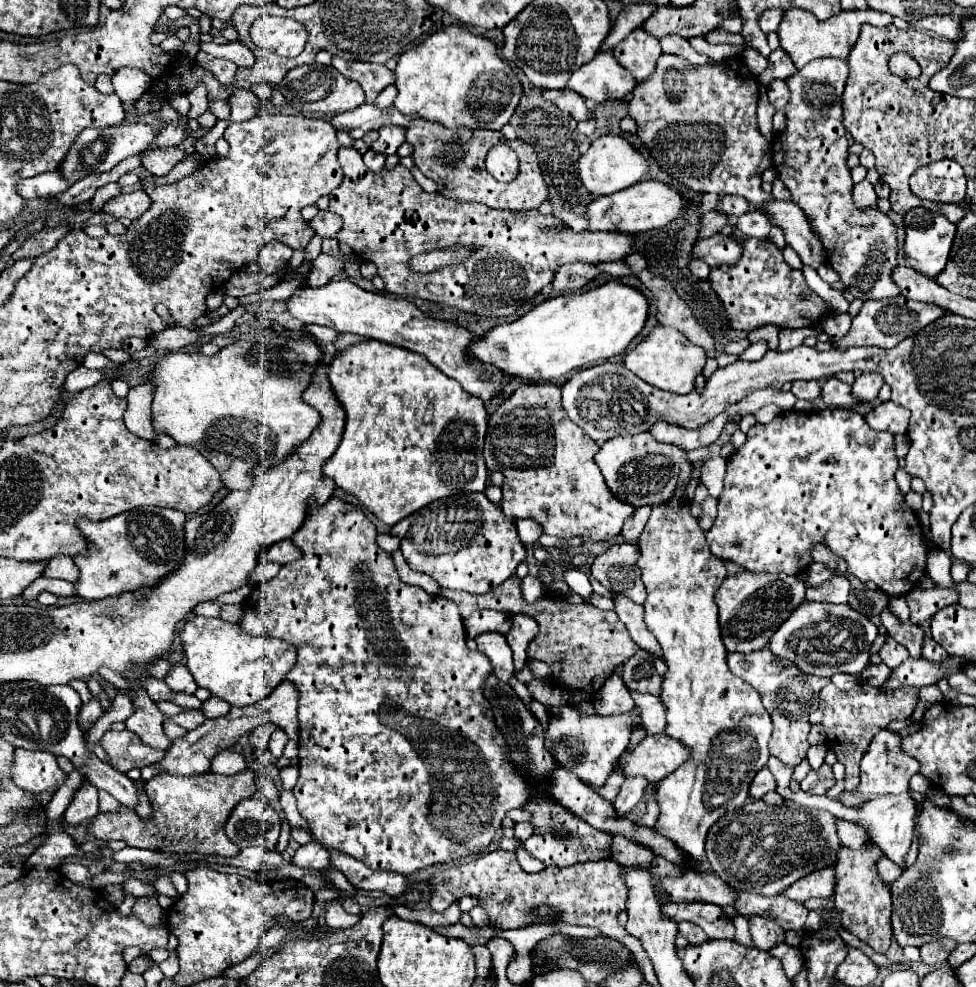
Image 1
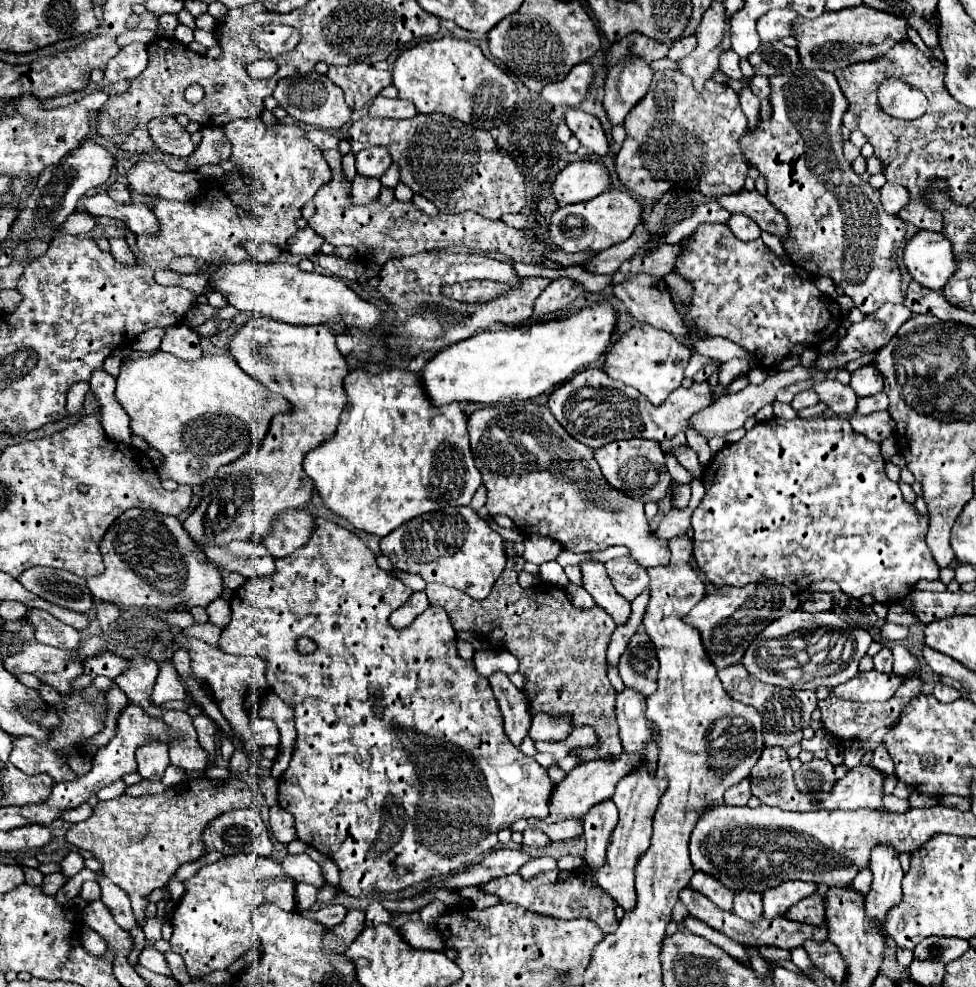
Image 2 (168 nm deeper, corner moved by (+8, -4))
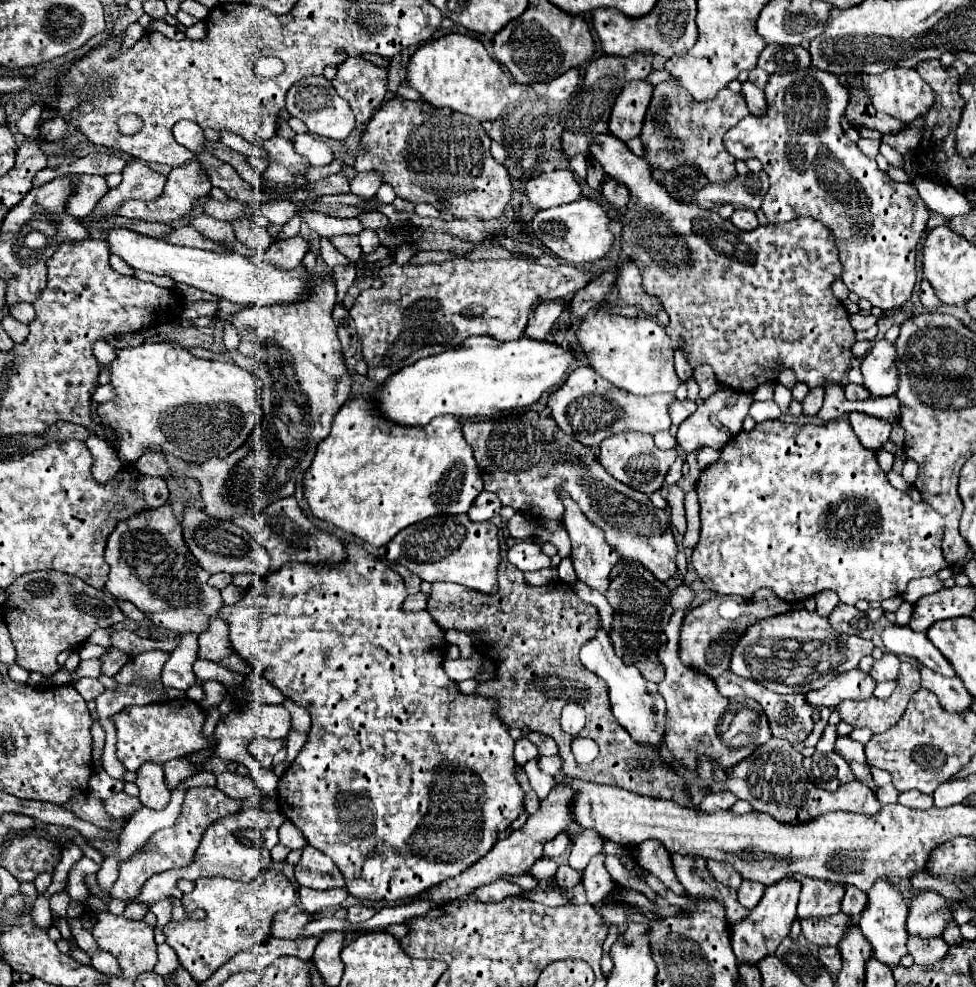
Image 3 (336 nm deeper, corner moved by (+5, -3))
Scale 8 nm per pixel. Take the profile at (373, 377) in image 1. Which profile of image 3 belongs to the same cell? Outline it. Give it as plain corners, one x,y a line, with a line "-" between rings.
349,399
339,409
331,433
319,443
313,463
303,477
303,495
311,513
373,547
387,545
401,529
417,521
435,515
467,513
481,491
483,481
473,459
473,449
463,439
459,419
435,417
425,427
401,427
379,417
371,399

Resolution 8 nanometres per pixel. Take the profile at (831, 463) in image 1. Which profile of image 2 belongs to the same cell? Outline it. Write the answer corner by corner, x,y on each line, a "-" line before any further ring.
834,416
834,418
794,418
794,420
784,420
784,418
770,418
766,422
758,422
752,430
744,434
740,442
726,444
710,462
710,466
704,470
702,482
706,488
706,494
700,502
700,506
692,514
692,528
694,528
694,560
702,568
702,572
710,578
714,586
746,586
750,582
756,582
760,578
770,578
776,580
790,590
806,590
812,582
820,580
834,580
840,584
840,588
852,596
860,598
864,594
870,594
876,602
882,604
896,604
902,602
912,588
916,586
918,580
936,580
940,568
936,566
936,560
932,558
932,552
928,550
924,538
928,530
928,518
918,516
914,506
908,504
902,498
902,492
896,482
890,482
890,478
884,472
884,458
880,454
880,444
868,442
862,434
856,434
850,426
850,420
846,416

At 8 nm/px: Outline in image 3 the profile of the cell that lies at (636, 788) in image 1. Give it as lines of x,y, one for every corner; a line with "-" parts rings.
599,853
589,861
587,869
583,871
583,885
585,885
587,901
591,905
607,899
611,895
611,891
615,889
615,883
611,879
611,875
607,873
603,861
605,861
605,853

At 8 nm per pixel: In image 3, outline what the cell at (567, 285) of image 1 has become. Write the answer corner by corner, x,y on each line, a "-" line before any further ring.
557,299
557,301
543,301
529,317
529,323
527,323
527,329
525,329
525,337
531,337
531,339
545,339
551,329
553,329
553,323
555,319
563,313
563,299

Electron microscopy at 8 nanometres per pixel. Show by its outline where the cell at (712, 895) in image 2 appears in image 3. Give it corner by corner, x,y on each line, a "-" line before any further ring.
707,861
707,867
709,867
711,875
713,875
717,881
725,883
727,887
739,889
739,885
741,885
743,879
741,879
739,871
737,871
731,863
723,863
723,861

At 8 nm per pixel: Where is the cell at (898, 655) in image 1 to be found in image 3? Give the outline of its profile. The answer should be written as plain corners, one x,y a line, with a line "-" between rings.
885,653
879,661
875,661
873,669
869,671
869,675
881,683
881,681
893,681
899,673
899,657
897,655
891,655
891,653

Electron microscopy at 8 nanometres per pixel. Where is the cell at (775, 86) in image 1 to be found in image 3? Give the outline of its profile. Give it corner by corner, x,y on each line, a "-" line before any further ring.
755,67
755,69
749,71
749,81
751,81
753,85
757,85
759,89
765,89
767,79
769,79
769,75
767,75
763,69
759,69
759,67

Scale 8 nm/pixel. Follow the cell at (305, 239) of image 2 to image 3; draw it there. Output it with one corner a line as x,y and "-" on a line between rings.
293,237
293,239
285,239
285,241
275,241
271,245
271,249
267,249
267,253
257,253
251,257
251,261
255,263
271,263
277,269
295,269
297,265
301,265
305,253
309,251
309,243
303,237

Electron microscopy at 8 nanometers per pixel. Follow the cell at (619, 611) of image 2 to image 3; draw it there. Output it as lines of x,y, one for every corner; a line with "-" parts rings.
559,493
559,499
563,501
563,507
565,507
563,527
571,539
571,547
573,547
571,559
575,565
575,573
583,583
605,593
609,587
609,573
621,561
621,557
619,557
619,553
615,553
615,549
611,549
611,545
607,545
605,533
597,525
593,525
593,521
589,521
589,517
585,517
585,513
579,509
579,505
575,505
575,501
571,501
571,497
567,497
567,493

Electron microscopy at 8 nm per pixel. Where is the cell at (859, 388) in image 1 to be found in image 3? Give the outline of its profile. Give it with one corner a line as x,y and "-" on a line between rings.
877,339
873,343
873,349
865,355
861,363
865,387
873,397
887,397
895,395
897,389
897,365
895,365
895,343
887,339

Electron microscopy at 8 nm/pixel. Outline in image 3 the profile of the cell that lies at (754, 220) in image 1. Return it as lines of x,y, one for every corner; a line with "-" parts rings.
743,209
743,211
735,211
731,215
731,221
741,229
741,231
751,231
755,229
759,223
757,223
757,217
751,209

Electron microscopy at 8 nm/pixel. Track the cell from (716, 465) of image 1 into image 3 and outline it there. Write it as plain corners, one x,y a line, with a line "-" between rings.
719,385
719,389
705,401
705,405
697,407
697,411
691,417
687,417
687,421
683,421
679,425
677,443
685,453
691,453
703,446
709,446
719,451
723,449
729,441
730,435
717,429
711,423
711,413
715,413
715,409
723,409
725,401
733,393
735,393
733,389

